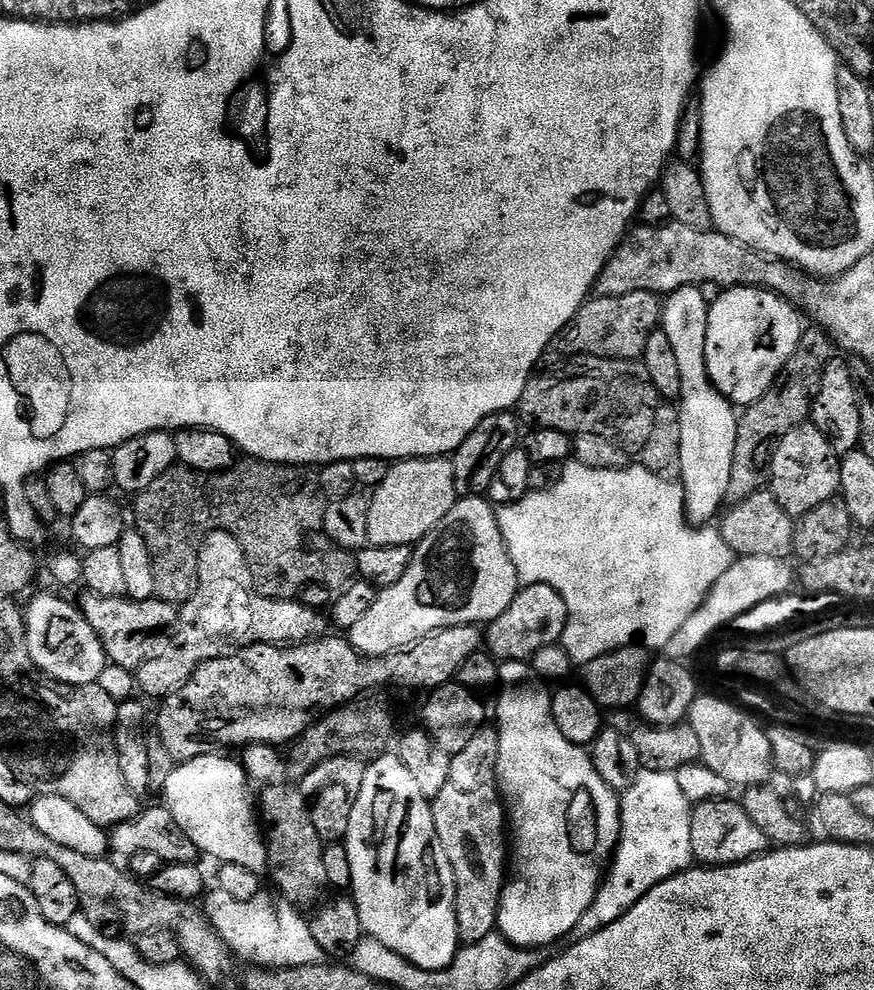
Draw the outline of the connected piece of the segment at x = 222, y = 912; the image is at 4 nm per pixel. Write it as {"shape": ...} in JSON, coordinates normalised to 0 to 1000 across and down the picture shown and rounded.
{"shape":[[[251,896],[241,901],[232,906],[231,920],[267,966],[289,966],[293,969],[289,971],[299,975],[326,978],[367,973],[368,963],[364,952],[359,952],[356,932],[349,926],[347,929],[343,926],[347,924],[333,913],[320,911],[316,917],[315,911],[305,903],[286,907],[286,911],[272,911],[272,907],[263,907],[263,903]]]}

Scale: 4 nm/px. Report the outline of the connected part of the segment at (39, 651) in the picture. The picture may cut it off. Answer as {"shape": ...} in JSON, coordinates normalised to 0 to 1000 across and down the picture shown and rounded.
{"shape":[[[41,602],[32,614],[30,610],[27,639],[37,668],[68,691],[109,691],[119,674],[125,674],[124,662],[103,628],[86,609],[77,610],[69,602]]]}

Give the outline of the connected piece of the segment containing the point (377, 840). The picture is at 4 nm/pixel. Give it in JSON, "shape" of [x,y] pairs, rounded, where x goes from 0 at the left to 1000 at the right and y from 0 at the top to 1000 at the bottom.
{"shape":[[[441,762],[420,773],[414,802],[405,810],[394,854],[400,868],[400,901],[418,942],[474,972],[474,976],[483,976],[483,980],[506,980],[519,973],[529,957],[522,926],[519,879],[515,867],[510,867],[510,859],[506,859],[501,838],[497,838],[494,813],[483,806],[474,785],[460,774],[457,764]]]}

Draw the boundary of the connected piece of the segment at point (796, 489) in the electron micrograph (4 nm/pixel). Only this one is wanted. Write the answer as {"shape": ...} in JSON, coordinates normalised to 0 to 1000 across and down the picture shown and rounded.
{"shape":[[[921,426],[908,430],[904,438],[890,446],[883,460],[881,496],[890,511],[895,511],[902,521],[914,523],[931,515],[931,511],[953,504],[961,496],[961,466],[954,451],[934,428]]]}

